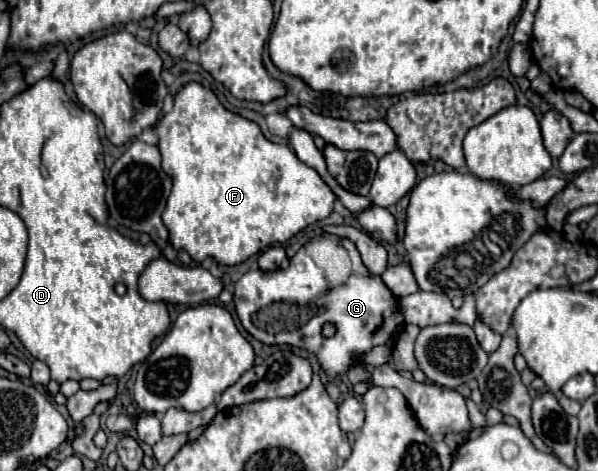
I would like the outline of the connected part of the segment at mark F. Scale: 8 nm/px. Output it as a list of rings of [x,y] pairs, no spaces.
[[[200,82],[182,86],[174,96],[172,112],[164,114],[152,130],[158,136],[162,170],[172,180],[172,192],[162,220],[170,232],[170,244],[176,250],[186,250],[196,262],[214,258],[222,266],[236,266],[272,244],[290,240],[294,234],[324,220],[334,210],[336,196],[314,168],[298,160],[290,146],[266,140],[256,122],[226,110],[216,94]]]

